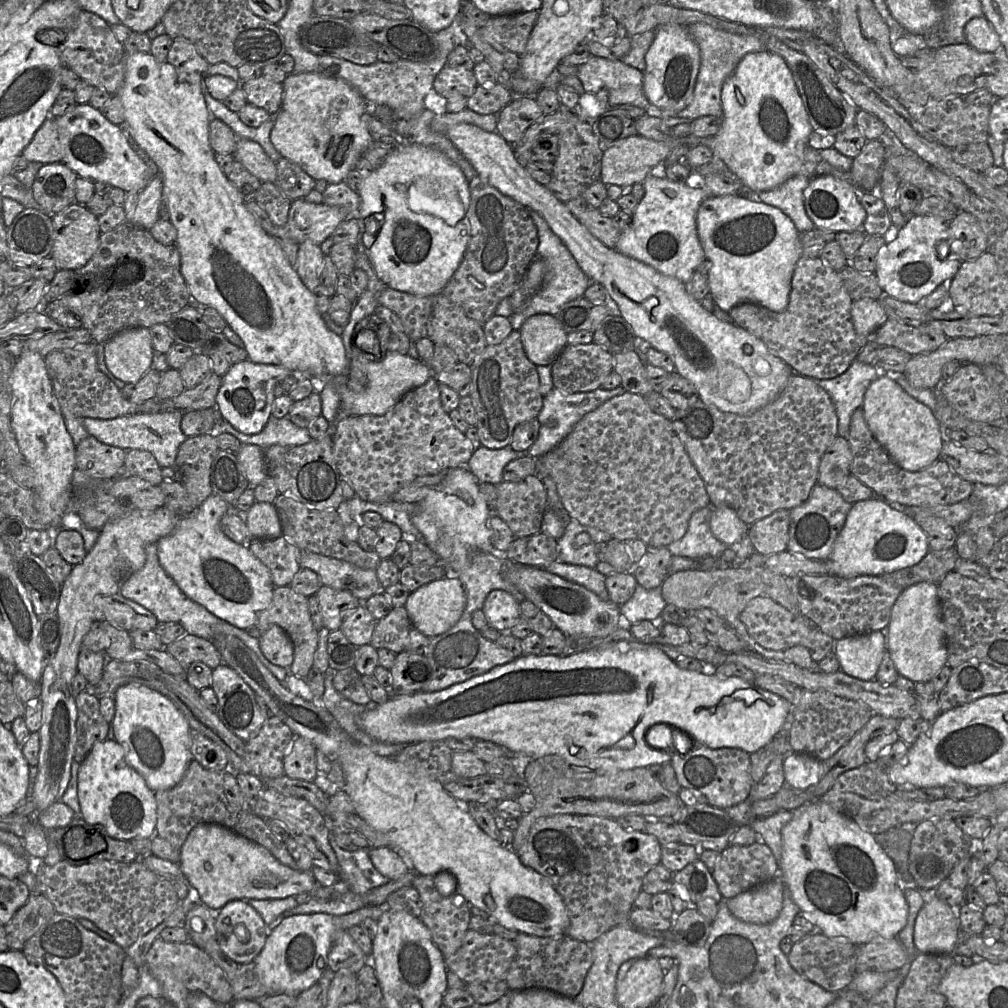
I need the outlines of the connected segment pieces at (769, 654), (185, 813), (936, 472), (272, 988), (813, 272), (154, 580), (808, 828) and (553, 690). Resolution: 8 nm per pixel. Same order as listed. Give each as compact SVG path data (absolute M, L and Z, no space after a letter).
M727 567L711 571L697 569L683 570L668 574L661 585L662 596L667 604L673 604L686 611L708 608L724 618L739 634L747 645L746 651L755 651L760 656L775 661L792 663L807 670L817 670L817 663L810 656L808 649L797 645L785 650L769 650L758 644L748 633L741 621L741 613L750 600L755 597L768 597L795 615L802 615L797 599L789 588L789 580L761 567Z
M195 759L192 760L181 779L174 787L155 791L157 801L157 835L167 840L176 850L181 850L191 830L201 823L223 825L235 833L265 847L282 864L298 870L297 865L281 841L267 826L266 820L254 813L233 807L223 790L223 771L211 771Z
M861 407L852 414L847 441L852 454L851 474L868 486L874 494L887 501L930 508L960 502L968 499L972 493L974 483L956 474L940 457L929 467L916 472L898 466L873 436Z
M387 902L364 906L354 912L333 916L329 914L296 914L285 917L267 936L265 945L254 964L259 981L273 994L298 996L310 988L327 968L326 958L335 941L335 933L359 925L364 919L378 920L390 909Z
M801 256L793 272L789 303L784 311L774 312L758 304L740 303L731 309L729 314L734 324L761 339L774 355L793 369L793 372L812 379L831 379L849 368L869 340L857 334L853 326L852 302L838 271L827 265L820 257Z
M157 542L146 546L146 561L144 566L133 573L121 586L123 597L143 606L154 614L158 622L179 623L187 633L211 641L214 635L230 634L239 638L258 657L260 662L281 682L284 682L289 669L271 663L262 653L259 639L250 635L247 630L237 628L228 622L216 617L200 604L188 598L178 587L175 581L165 572L157 556Z
M820 800L789 811L793 812L793 817L782 829L779 876L789 888L800 911L808 915L817 930L830 938L845 937L856 945L874 939L896 938L906 925L908 903L895 864L874 835L863 831L856 822Z
M622 642L611 647L594 648L569 656L522 655L512 662L495 666L484 674L439 691L416 691L404 694L391 692L391 696L386 701L376 704L364 711L359 718L359 726L372 739L383 743L408 745L421 741L444 741L449 737L472 738L475 740L493 742L513 752L525 752L533 761L547 755L557 755L565 761L564 775L572 779L592 779L604 774L614 774L621 770L649 767L652 764L661 765L669 763L671 755L667 750L653 748L646 741L647 731L653 725L659 723L665 723L675 727L675 729L681 729L681 731L693 741L708 748L737 748L748 754L752 754L767 745L779 734L786 722L791 703L777 694L764 690L754 685L754 683L749 683L740 678L732 676L721 679L712 673L713 668L715 667L705 666L702 672L681 669L677 666L675 661L670 659L662 650L641 642Z

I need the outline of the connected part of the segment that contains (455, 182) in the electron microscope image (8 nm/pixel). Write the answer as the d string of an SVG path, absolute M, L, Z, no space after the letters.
M398 142L398 149L391 153L382 165L369 173L365 173L362 186L358 194L360 196L360 218L362 218L365 223L365 231L357 245L357 251L358 253L364 252L367 255L373 265L377 277L387 287L416 296L436 296L441 293L459 267L470 240L470 190L469 182L461 168L445 154L431 147L418 143L411 143L409 145L402 146Z

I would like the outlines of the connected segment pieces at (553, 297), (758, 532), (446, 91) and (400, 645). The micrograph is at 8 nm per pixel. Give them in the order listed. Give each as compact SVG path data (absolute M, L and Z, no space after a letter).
M530 211L539 237L537 258L544 260L547 272L540 290L533 295L530 304L521 312L509 317L513 330L520 330L523 323L536 314L551 314L556 316L563 305L576 298L583 297L587 287L591 284L589 277L583 272L576 259L562 240L552 231L547 221L536 211Z
M780 509L749 525L748 538L760 554L776 554L787 550L790 510Z
M445 65L433 82L434 91L444 100L451 98L469 98L478 87L473 70L461 65Z
M393 607L388 615L377 621L370 645L376 650L385 648L398 654L405 650L412 627L406 608Z

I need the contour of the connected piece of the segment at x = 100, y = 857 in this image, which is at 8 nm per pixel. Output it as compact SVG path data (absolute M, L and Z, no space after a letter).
M95 824L93 825L93 828L89 828L89 830L91 829L98 831L103 836L106 842L106 849L91 857L80 860L74 860L68 857L67 860L72 861L71 865L79 866L84 864L93 864L105 860L131 863L141 858L129 840L118 840L110 837L102 824Z

